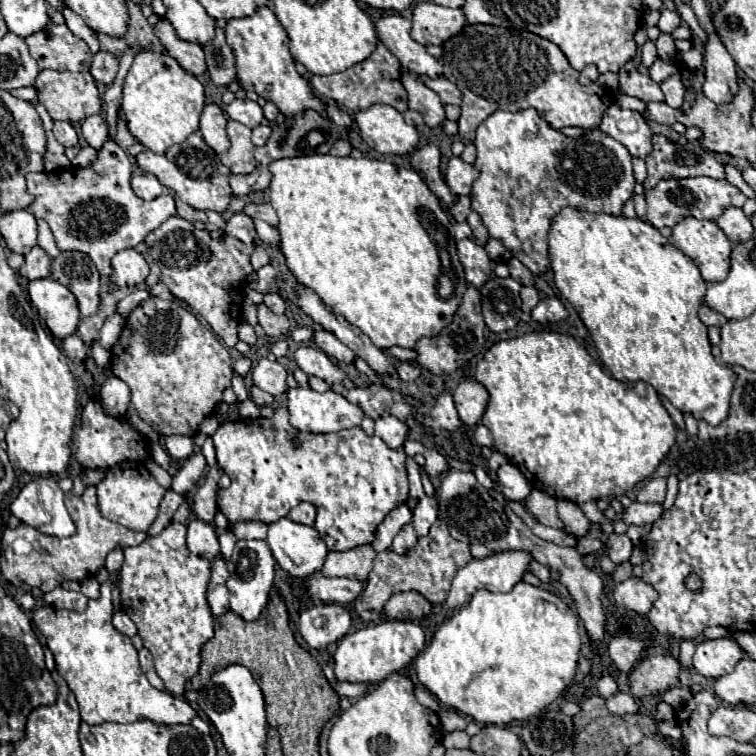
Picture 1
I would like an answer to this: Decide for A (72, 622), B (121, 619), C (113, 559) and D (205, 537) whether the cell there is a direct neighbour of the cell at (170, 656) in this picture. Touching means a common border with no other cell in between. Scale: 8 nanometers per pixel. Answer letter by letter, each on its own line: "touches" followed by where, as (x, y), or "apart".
A: touches (173, 694)
B: touches (130, 618)
C: touches (122, 558)
D: touches (191, 550)

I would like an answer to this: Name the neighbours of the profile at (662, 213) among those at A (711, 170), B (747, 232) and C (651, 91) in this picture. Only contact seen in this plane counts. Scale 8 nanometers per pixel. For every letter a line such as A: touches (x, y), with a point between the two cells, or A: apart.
A: touches (684, 178)
B: touches (727, 208)
C: apart

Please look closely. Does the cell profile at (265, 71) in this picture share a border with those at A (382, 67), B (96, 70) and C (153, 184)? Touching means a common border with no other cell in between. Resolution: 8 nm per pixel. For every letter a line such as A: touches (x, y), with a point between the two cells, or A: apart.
A: touches (314, 90)
B: apart
C: apart

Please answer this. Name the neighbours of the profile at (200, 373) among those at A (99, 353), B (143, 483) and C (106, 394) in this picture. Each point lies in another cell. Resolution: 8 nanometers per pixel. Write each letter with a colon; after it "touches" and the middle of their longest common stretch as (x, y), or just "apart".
A: touches (110, 359)
B: apart
C: touches (123, 381)

